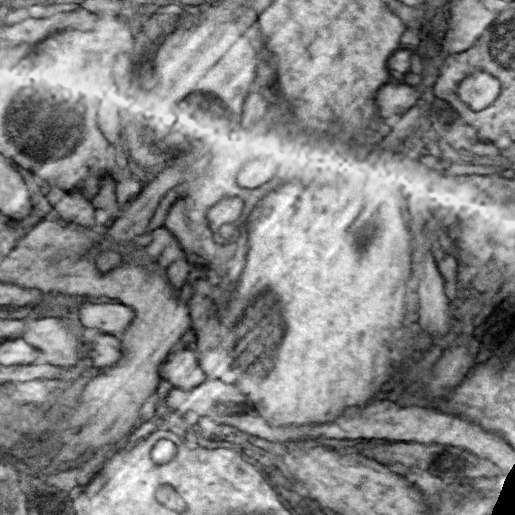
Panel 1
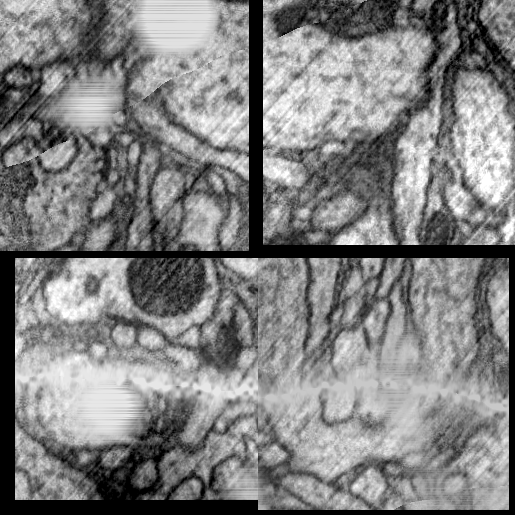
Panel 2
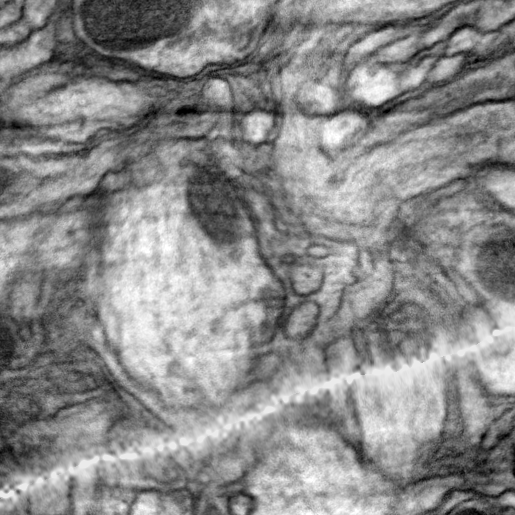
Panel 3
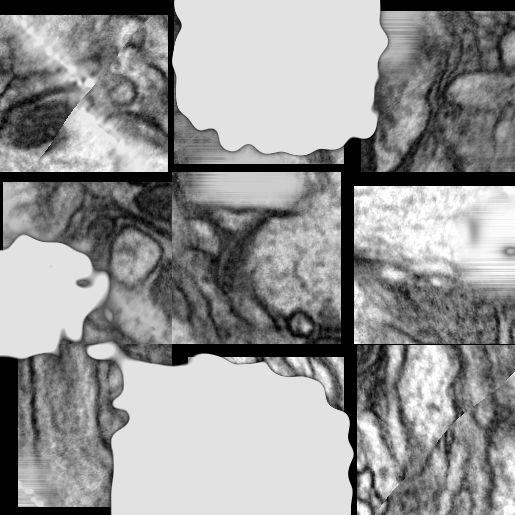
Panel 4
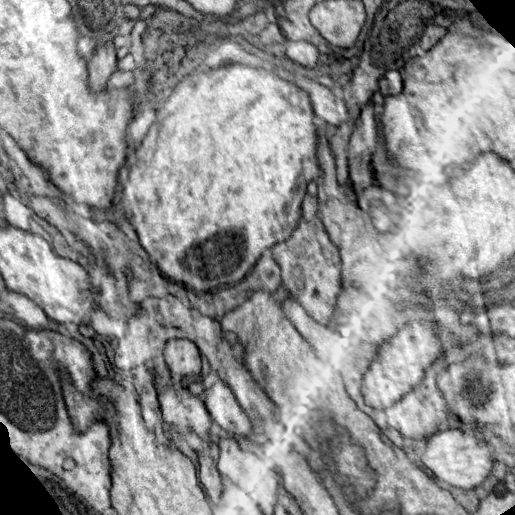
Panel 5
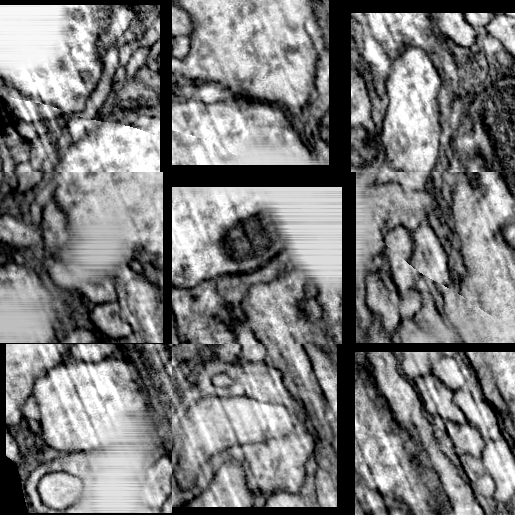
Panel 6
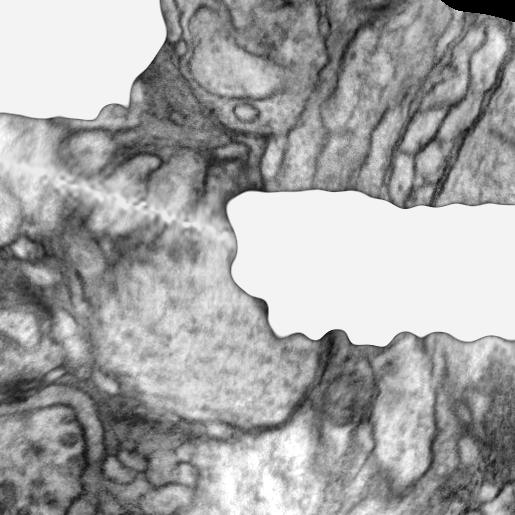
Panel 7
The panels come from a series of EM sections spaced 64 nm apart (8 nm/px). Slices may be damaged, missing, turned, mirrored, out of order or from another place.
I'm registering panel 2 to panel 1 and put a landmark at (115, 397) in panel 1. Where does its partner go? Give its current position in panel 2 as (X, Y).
(415, 424)

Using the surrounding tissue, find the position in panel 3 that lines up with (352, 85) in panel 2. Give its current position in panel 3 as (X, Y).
(146, 213)

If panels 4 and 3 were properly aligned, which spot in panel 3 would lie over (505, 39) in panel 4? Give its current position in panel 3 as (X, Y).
(263, 115)

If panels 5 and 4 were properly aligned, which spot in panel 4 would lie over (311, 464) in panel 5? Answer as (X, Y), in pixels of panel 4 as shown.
(25, 386)

